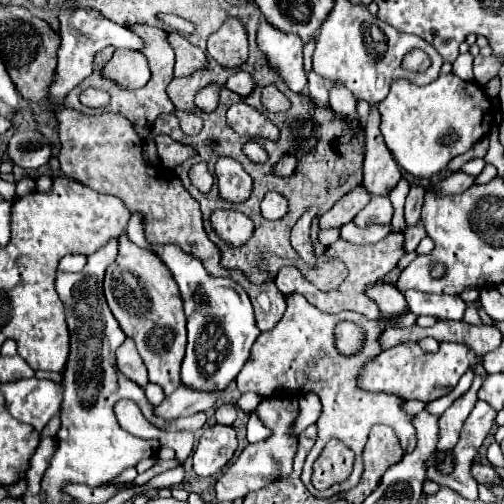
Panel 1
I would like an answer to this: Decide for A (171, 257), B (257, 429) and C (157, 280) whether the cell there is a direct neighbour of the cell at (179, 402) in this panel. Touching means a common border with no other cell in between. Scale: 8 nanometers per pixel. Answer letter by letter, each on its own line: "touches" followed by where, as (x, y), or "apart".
A: touches (200, 388)
B: apart
C: touches (174, 390)

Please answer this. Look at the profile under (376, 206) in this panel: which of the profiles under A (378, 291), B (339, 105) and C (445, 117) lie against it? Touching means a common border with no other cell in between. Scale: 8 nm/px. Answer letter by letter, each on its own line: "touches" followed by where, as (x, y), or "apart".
A: apart
B: apart
C: apart

